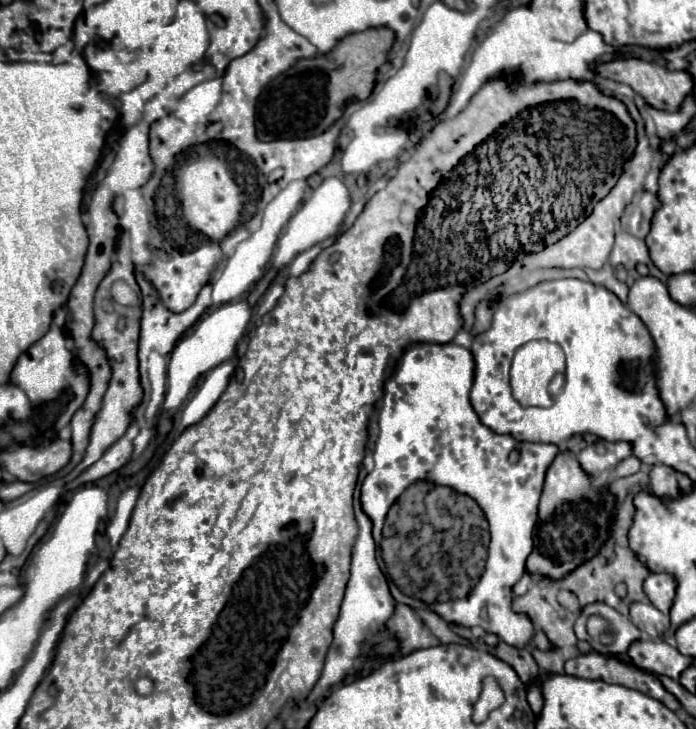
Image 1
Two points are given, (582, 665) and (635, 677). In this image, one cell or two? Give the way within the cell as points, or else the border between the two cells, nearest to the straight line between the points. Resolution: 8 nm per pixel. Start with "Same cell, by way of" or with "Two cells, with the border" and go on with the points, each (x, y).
Same cell, by way of (590, 661), (613, 678)

